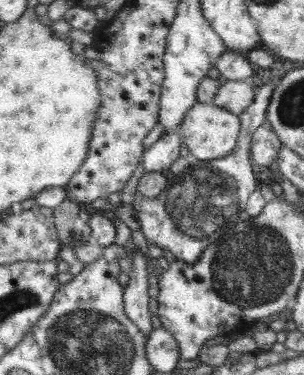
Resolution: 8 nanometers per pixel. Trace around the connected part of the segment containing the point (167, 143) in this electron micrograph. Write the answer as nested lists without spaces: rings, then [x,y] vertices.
[[[163,132],[160,138],[142,155],[145,170],[161,172],[164,169],[169,169],[172,163],[180,157],[182,142],[182,137],[178,132]]]

